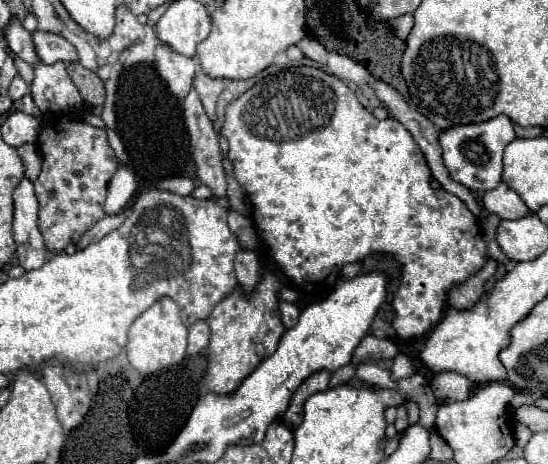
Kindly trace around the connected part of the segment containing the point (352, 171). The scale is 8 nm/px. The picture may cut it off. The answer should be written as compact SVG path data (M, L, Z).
M300 66L300 68L286 68L274 76L266 76L254 88L250 88L246 94L242 94L238 100L230 102L226 108L226 122L222 128L222 134L230 142L230 152L228 158L234 164L234 176L248 194L252 206L254 206L254 222L256 228L260 230L264 242L270 246L270 254L274 258L274 263L278 265L286 276L297 286L305 287L307 292L315 292L318 289L327 291L327 274L339 271L346 264L362 262L362 258L370 254L390 254L398 264L402 272L400 286L394 294L392 308L396 312L394 316L394 330L400 338L424 338L444 316L446 300L450 290L456 284L462 284L470 276L474 276L486 262L488 262L488 252L486 252L486 242L482 238L482 232L478 228L476 218L470 214L470 210L464 206L462 200L458 200L454 194L448 194L442 188L432 188L432 174L426 164L426 158L422 156L422 150L410 136L410 132L398 124L394 118L386 120L376 120L356 98L356 94L336 76L326 74L320 68L310 68L310 66Z

